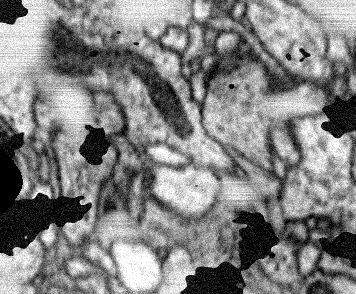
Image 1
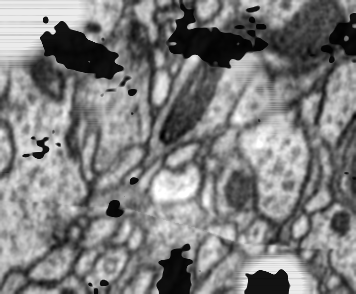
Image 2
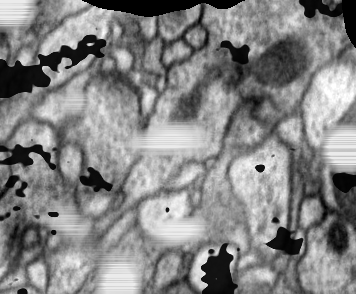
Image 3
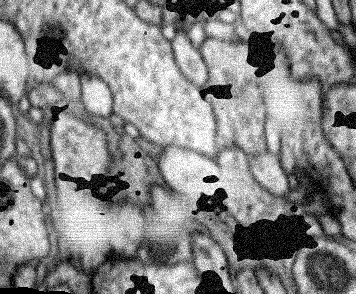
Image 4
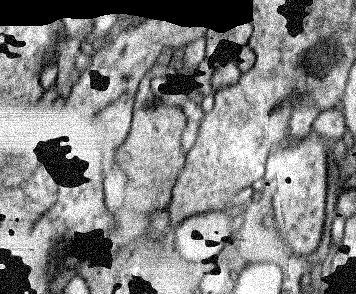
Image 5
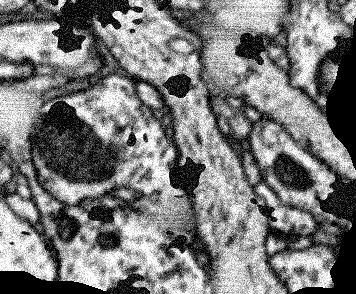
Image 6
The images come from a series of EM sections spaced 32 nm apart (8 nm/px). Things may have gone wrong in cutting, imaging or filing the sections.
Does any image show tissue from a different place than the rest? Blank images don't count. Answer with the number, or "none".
6

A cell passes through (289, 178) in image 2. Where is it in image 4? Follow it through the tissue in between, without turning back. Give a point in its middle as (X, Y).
(79, 148)

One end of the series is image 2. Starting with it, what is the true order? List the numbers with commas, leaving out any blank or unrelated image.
2, 1, 3, 5, 4

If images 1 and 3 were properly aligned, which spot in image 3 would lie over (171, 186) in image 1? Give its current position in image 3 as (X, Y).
(177, 210)

